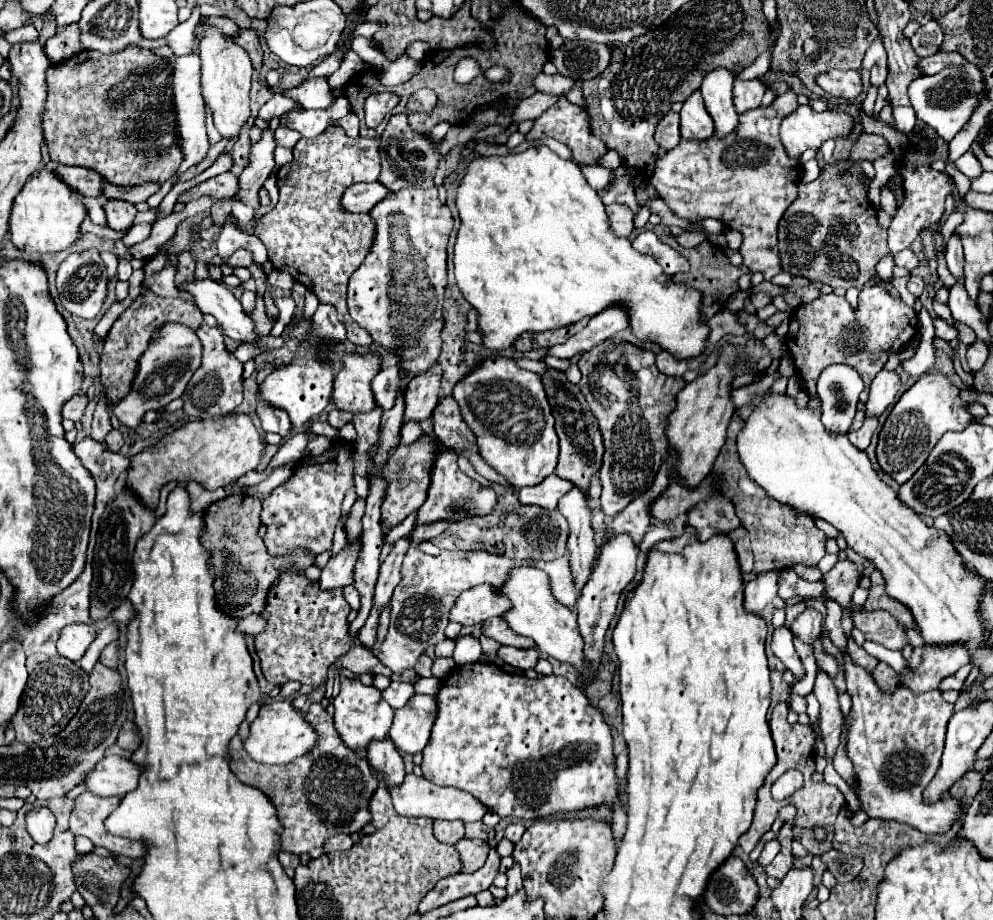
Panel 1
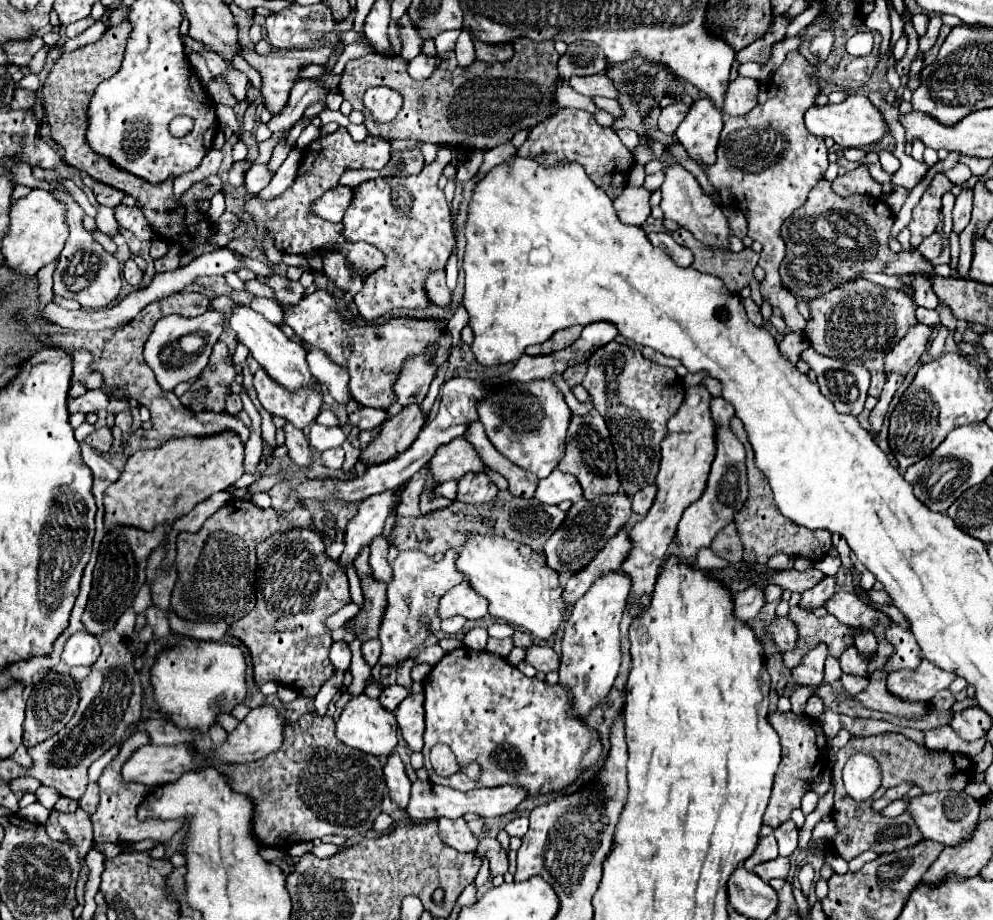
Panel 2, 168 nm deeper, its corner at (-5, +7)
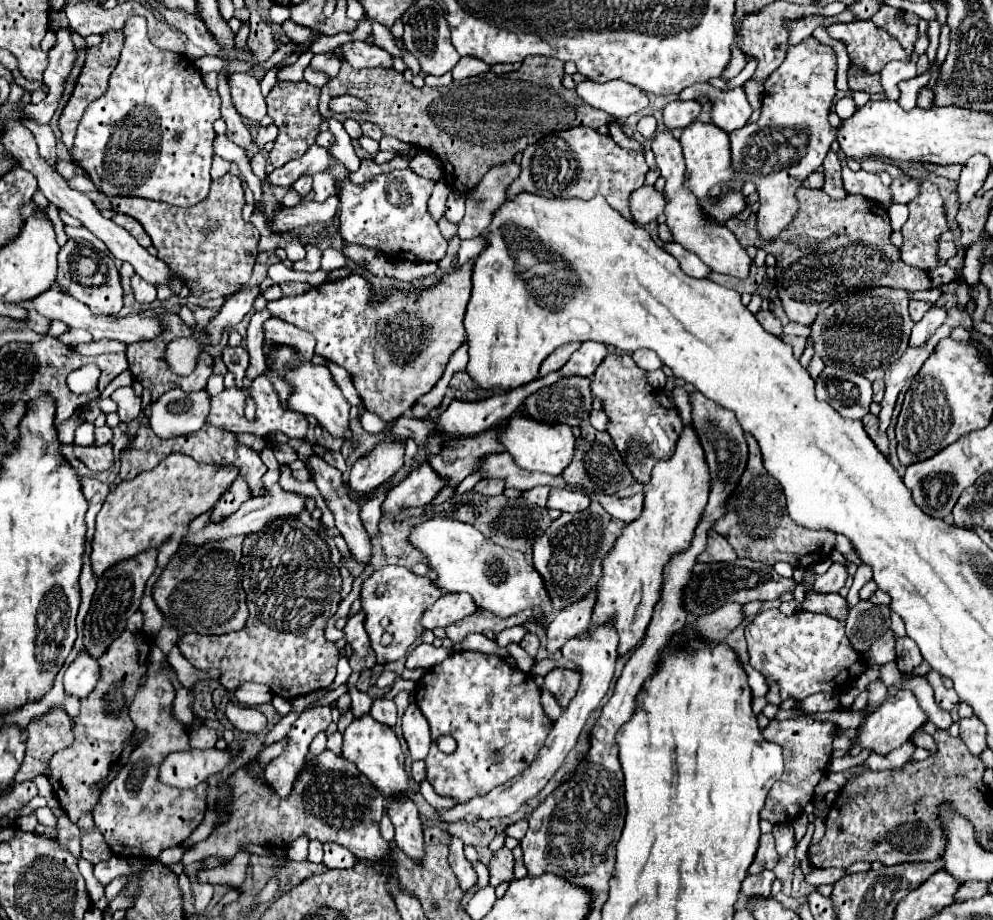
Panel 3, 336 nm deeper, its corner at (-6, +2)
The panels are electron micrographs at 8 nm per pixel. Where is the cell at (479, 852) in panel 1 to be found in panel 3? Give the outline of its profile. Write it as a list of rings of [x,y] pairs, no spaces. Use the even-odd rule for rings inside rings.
[[[502,847],[498,853],[494,853],[492,861],[490,861],[490,885],[496,887],[502,881],[512,881],[514,869],[514,857],[512,851],[508,847]]]

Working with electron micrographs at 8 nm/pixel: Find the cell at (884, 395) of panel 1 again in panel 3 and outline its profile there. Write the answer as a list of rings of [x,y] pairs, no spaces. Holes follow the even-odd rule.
[[[932,305],[932,309],[914,325],[908,345],[910,345],[910,347],[922,347],[922,345],[930,339],[930,335],[932,335],[944,321],[946,321],[946,311],[940,309],[940,307],[936,307],[936,305]]]

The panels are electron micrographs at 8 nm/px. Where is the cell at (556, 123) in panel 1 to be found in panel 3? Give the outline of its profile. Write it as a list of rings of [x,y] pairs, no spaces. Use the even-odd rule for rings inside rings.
[[[572,127],[560,133],[552,133],[544,137],[540,143],[532,143],[524,149],[522,155],[522,173],[508,187],[508,197],[514,197],[520,191],[540,193],[544,197],[582,197],[592,199],[594,195],[604,195],[608,205],[612,205],[618,213],[632,221],[628,209],[628,197],[634,189],[644,185],[644,177],[648,173],[648,165],[642,153],[626,151],[614,143],[612,137],[600,135],[592,127]],[[566,149],[570,151],[570,159],[576,165],[566,165]]]

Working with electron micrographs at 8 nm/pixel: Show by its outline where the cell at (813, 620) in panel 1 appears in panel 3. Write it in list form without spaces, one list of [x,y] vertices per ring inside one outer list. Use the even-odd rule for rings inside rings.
[[[832,563],[830,569],[824,575],[816,577],[814,591],[820,591],[820,593],[838,593],[844,587],[846,579],[848,579],[846,567],[840,565],[840,563]]]

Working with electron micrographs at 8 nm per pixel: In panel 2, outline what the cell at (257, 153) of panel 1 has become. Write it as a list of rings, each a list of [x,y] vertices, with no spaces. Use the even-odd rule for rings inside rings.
[[[329,44],[329,46],[311,46],[311,48],[299,48],[299,50],[271,50],[269,54],[257,54],[255,50],[245,50],[241,48],[239,56],[243,56],[259,74],[261,74],[261,94],[265,96],[265,106],[277,114],[283,110],[283,106],[287,104],[289,100],[289,92],[293,88],[293,84],[297,82],[301,70],[309,64],[319,64],[319,66],[325,66],[331,56],[337,52],[337,46],[335,44]]]

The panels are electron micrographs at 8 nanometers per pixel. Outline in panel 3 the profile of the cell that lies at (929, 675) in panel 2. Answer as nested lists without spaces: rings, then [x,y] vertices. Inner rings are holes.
[[[900,689],[896,691],[896,695],[888,697],[864,723],[862,727],[862,733],[858,737],[858,745],[860,747],[868,747],[868,749],[874,749],[876,753],[888,753],[896,747],[900,747],[904,741],[910,739],[910,735],[926,723],[926,715],[919,706],[918,699],[914,697],[912,691],[906,691],[906,689]]]

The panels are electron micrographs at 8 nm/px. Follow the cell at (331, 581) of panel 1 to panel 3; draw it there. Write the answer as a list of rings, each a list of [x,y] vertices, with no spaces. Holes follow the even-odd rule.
[[[422,465],[412,471],[404,481],[400,481],[396,489],[388,491],[382,503],[382,513],[394,515],[408,507],[424,507],[436,497],[442,487],[444,481],[436,475],[436,471],[430,465]]]

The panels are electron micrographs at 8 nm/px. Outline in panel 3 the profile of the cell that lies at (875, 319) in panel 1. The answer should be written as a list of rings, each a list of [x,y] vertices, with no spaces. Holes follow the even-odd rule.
[[[866,289],[844,297],[826,307],[812,325],[814,351],[826,365],[838,365],[840,369],[860,373],[874,385],[874,401],[884,397],[884,371],[908,349],[910,329],[914,321],[908,311],[908,293],[902,289]]]

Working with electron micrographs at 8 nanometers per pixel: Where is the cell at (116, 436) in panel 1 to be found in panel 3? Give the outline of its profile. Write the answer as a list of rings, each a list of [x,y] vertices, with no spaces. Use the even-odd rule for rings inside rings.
[[[120,387],[112,393],[112,399],[118,403],[118,415],[120,421],[128,423],[140,417],[140,397],[134,393],[132,387]]]

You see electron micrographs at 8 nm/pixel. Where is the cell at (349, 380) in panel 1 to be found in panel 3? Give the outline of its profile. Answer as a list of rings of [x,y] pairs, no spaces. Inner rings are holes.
[[[472,263],[462,269],[446,275],[440,285],[426,291],[390,291],[388,301],[382,305],[368,305],[366,297],[370,295],[366,279],[360,275],[348,275],[344,279],[328,281],[318,287],[312,287],[308,293],[298,297],[282,297],[278,301],[270,301],[266,309],[274,317],[282,317],[284,321],[296,325],[298,329],[308,331],[316,339],[316,353],[326,361],[332,361],[344,367],[352,383],[364,403],[364,407],[376,413],[382,421],[392,421],[406,413],[424,393],[428,393],[436,381],[442,377],[442,371],[450,359],[450,355],[464,343],[464,313],[470,299],[470,275]],[[390,333],[390,339],[380,335]]]

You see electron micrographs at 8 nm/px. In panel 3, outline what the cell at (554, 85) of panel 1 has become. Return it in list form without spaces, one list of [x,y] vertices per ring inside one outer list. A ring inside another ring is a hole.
[[[582,81],[576,87],[576,93],[588,105],[602,109],[616,119],[624,119],[632,113],[638,113],[648,105],[646,93],[626,81]]]

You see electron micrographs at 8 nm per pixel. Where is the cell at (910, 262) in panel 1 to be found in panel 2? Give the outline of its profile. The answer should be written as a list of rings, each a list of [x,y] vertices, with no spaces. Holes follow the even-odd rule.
[[[935,232],[935,234],[931,234],[929,238],[925,238],[917,250],[919,250],[927,260],[933,260],[933,258],[937,258],[937,256],[943,252],[943,240],[941,240],[941,236]]]

